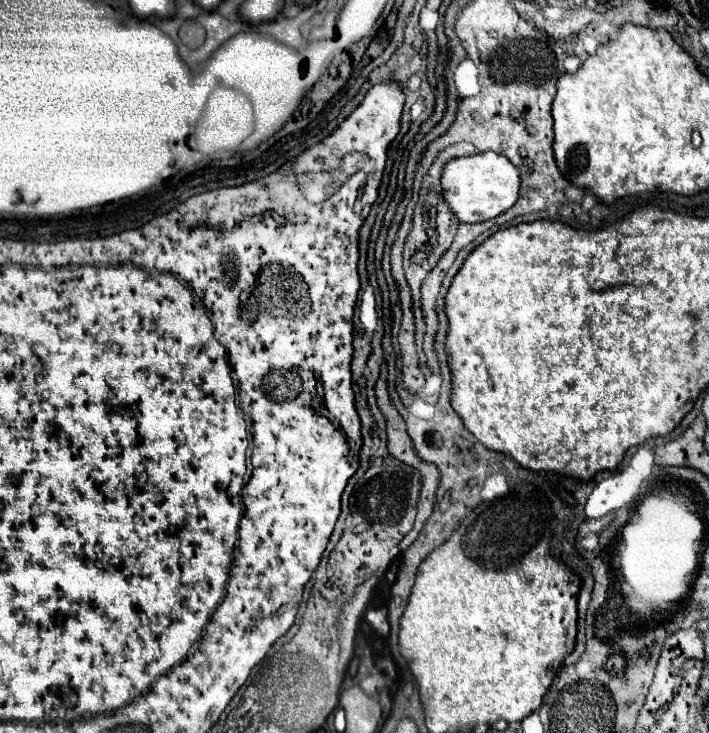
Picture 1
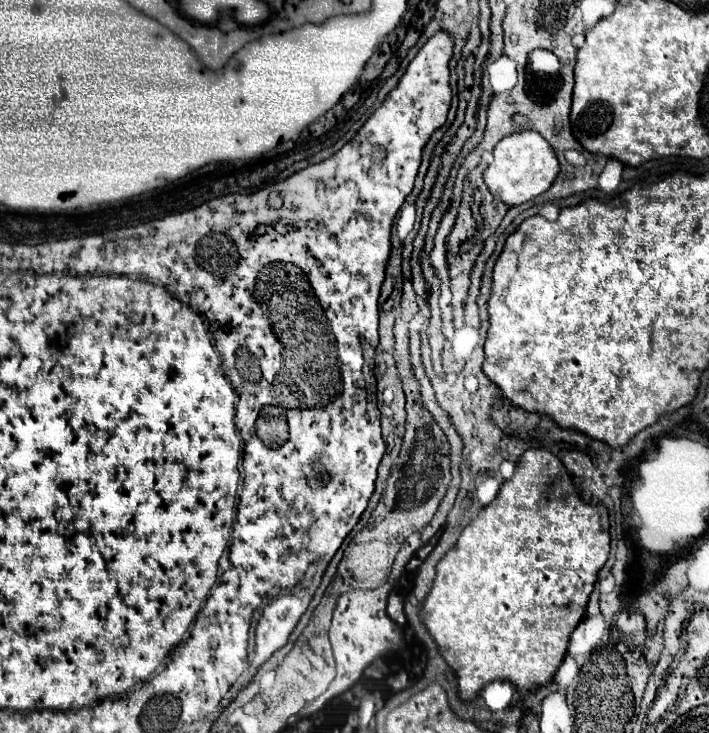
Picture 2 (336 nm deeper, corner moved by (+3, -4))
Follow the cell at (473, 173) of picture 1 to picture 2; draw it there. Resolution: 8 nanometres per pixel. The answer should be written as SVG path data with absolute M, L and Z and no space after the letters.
M524 130L510 134L498 142L494 148L494 162L484 170L482 178L492 196L500 198L506 206L518 206L546 192L558 172L560 166L550 144L538 132Z

